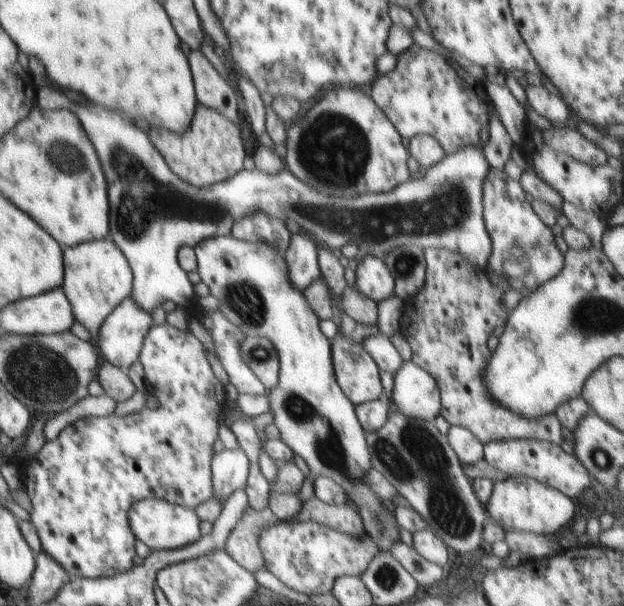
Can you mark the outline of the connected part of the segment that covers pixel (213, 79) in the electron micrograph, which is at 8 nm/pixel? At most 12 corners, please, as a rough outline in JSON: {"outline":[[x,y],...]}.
{"outline":[[189,49],[201,104],[238,124],[238,91],[202,51]]}

